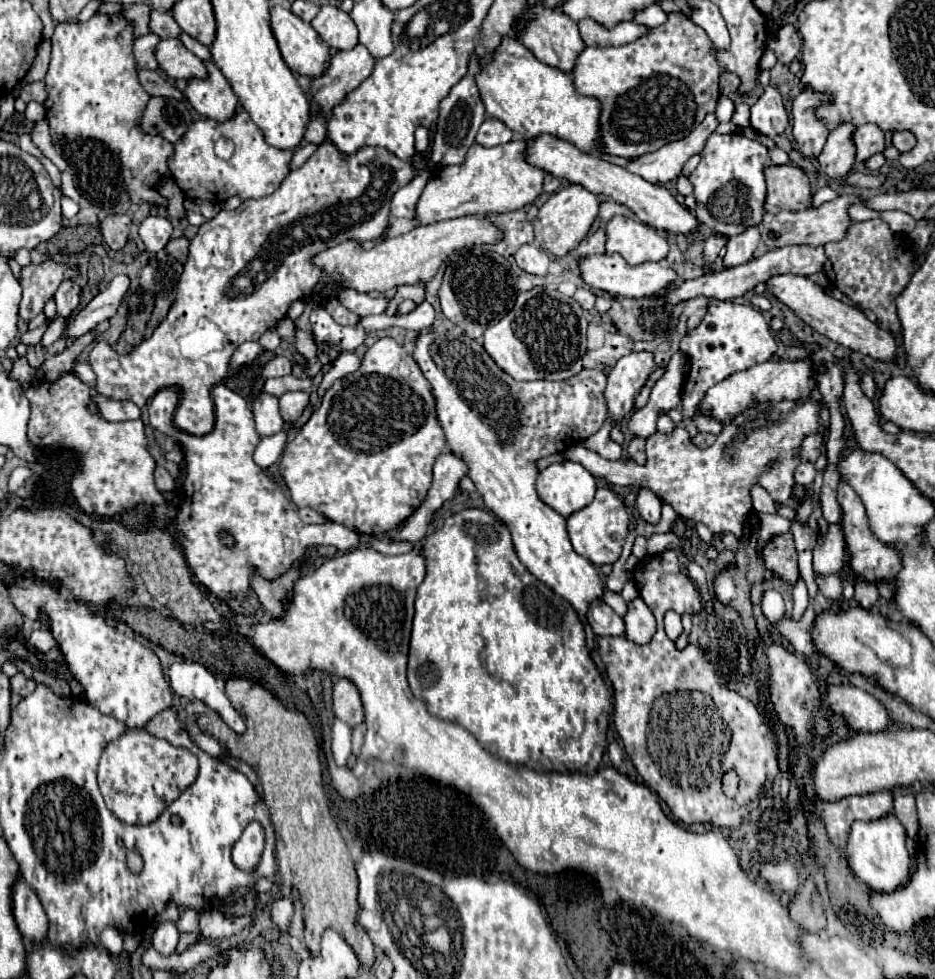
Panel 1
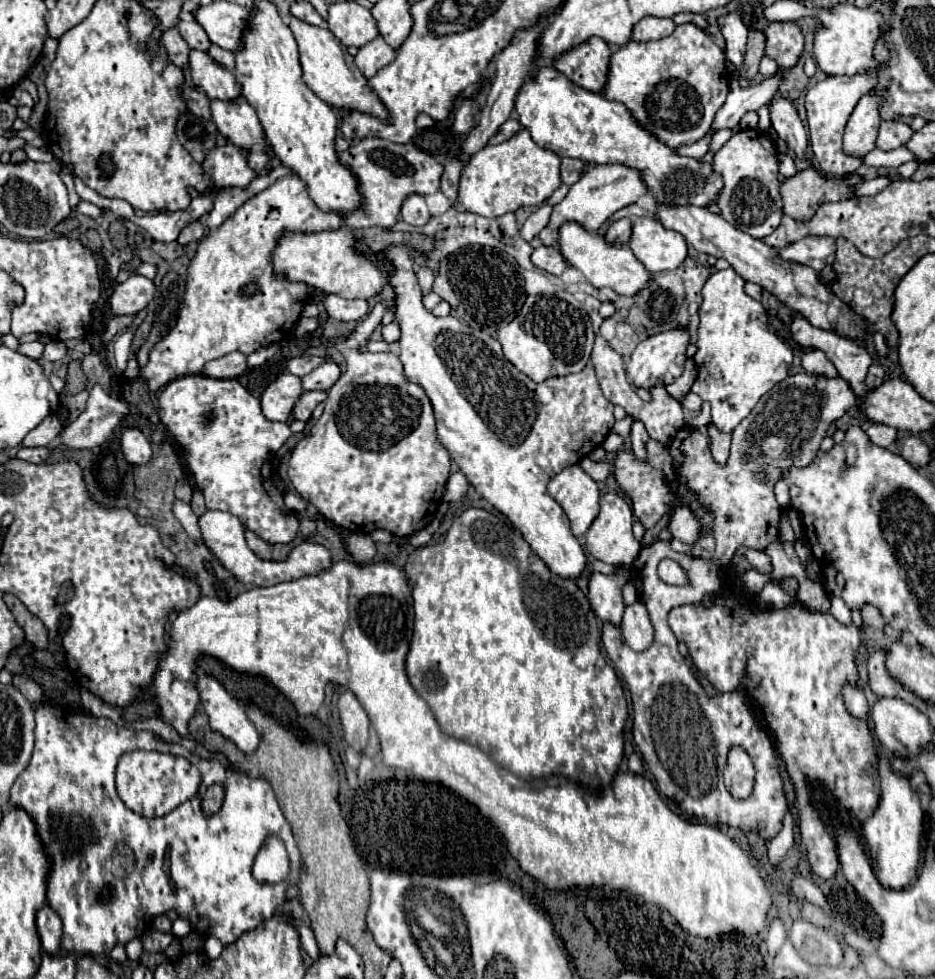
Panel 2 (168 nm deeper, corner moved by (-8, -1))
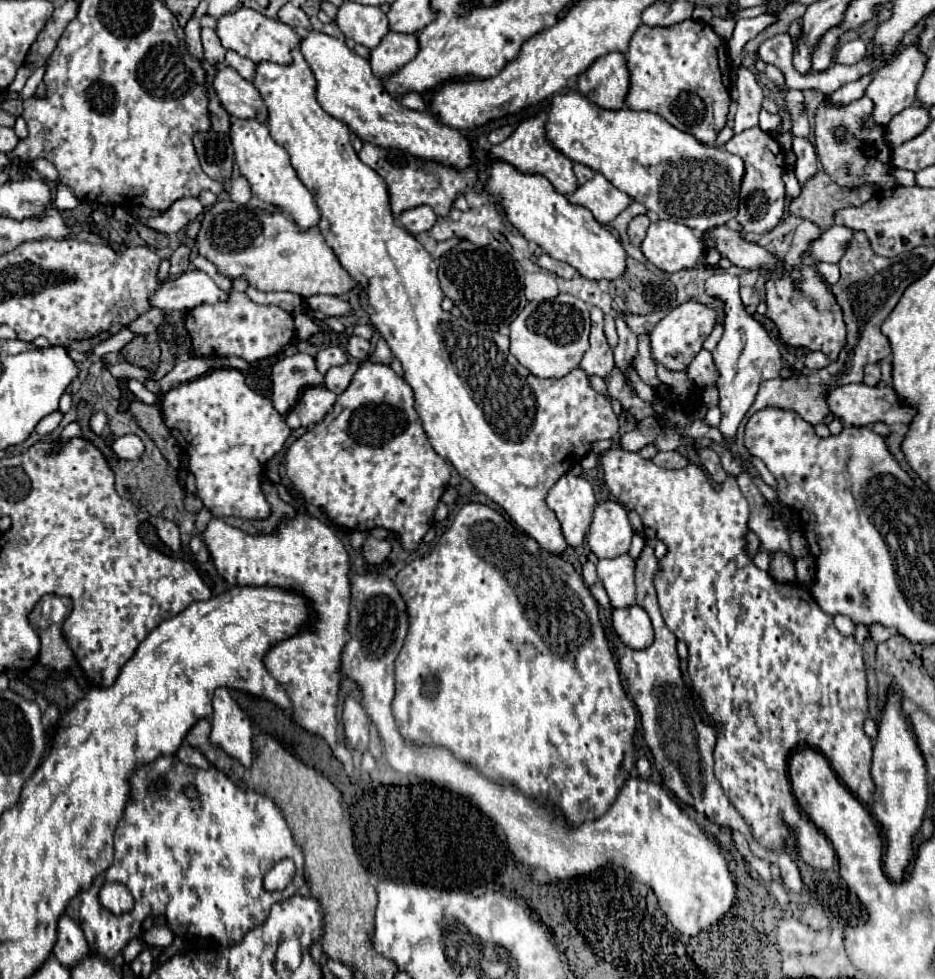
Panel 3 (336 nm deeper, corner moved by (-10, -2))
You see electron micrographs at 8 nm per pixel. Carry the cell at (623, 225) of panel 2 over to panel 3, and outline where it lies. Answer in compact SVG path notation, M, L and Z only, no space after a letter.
M637 216L637 218L633 218L631 222L629 222L629 238L631 238L631 242L633 244L641 244L643 242L643 238L645 238L645 234L647 234L647 228L649 228L649 224L651 224L651 220L649 220L649 216Z

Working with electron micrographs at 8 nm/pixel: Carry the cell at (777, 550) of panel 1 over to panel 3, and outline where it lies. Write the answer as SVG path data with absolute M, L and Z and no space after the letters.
M773 552L773 554L771 554L769 572L771 572L771 576L773 576L777 582L795 582L795 580L797 580L793 562L789 562L787 554L781 554L781 552Z

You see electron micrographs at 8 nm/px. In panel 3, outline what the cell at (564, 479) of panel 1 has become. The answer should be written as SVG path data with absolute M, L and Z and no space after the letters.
M563 474L547 494L547 506L555 512L565 542L571 548L579 548L589 530L595 494L591 484L573 474Z

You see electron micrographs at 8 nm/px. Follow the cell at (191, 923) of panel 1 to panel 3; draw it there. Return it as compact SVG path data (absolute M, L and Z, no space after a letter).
M161 926L161 928L151 928L149 932L145 932L145 944L147 946L159 946L159 948L165 948L173 942L173 932L167 928L167 926Z

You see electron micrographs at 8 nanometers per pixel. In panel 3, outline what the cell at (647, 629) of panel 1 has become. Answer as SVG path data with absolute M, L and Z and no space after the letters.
M639 606L613 610L611 626L615 634L621 638L621 642L631 650L643 650L653 642L651 620Z

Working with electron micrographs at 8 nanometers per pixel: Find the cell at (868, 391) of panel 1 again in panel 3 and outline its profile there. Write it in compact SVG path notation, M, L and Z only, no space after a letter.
M869 364L865 366L865 384L867 386L877 386L881 380L881 370L877 364Z

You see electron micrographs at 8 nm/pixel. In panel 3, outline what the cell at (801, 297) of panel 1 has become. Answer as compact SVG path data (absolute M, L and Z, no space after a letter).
M717 226L707 240L713 242L713 246L721 252L721 256L729 258L731 264L749 268L749 270L761 270L765 268L771 272L771 268L777 264L777 258L769 254L765 248L745 240L743 234L729 230L727 226Z

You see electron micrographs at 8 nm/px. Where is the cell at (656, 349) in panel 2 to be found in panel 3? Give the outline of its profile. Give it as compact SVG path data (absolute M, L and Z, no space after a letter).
M689 298L681 306L673 308L663 320L657 322L657 326L651 332L651 350L653 350L653 360L661 362L669 370L687 370L691 360L697 356L697 352L703 348L703 342L711 334L711 330L717 324L717 310L711 306Z

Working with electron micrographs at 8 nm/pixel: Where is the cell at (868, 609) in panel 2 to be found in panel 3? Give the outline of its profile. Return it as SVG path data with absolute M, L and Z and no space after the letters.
M871 624L869 626L869 636L871 636L871 640L875 640L879 644L879 642L885 642L891 636L891 630L881 626L881 624Z

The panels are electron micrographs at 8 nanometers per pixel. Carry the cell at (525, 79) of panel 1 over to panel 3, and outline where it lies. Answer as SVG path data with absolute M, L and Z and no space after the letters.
M565 92L565 94L555 94L551 98L549 120L545 128L549 142L557 150L561 150L573 162L585 164L591 170L603 174L621 192L629 194L635 202L641 202L649 212L657 214L659 220L681 222L693 230L705 232L709 228L723 226L737 216L737 206L739 206L737 192L741 190L741 180L745 174L743 160L727 152L725 148L703 144L695 136L677 130L659 114L635 112L629 108L621 108L617 112L605 110L577 92Z

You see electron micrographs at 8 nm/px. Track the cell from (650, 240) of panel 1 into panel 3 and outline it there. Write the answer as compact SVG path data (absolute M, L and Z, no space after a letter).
M655 220L649 226L641 248L647 260L657 268L665 272L679 272L695 268L699 256L705 252L705 240L685 224Z

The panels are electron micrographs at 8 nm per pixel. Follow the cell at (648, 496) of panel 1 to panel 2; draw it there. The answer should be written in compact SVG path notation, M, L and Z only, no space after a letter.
M635 421L633 429L631 429L631 447L633 447L633 453L639 461L647 461L647 449L645 449L647 439L649 439L649 435L643 429L643 423Z

